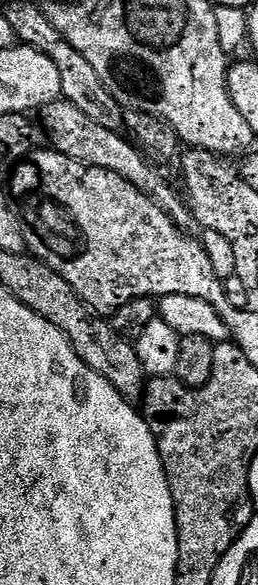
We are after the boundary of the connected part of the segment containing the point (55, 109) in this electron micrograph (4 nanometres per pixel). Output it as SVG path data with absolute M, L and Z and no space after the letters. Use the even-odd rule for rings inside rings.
M65 100L42 107L40 125L53 149L59 150L64 156L85 166L104 168L108 172L116 172L116 176L124 176L124 180L128 180L128 184L140 188L140 192L148 195L182 230L190 232L195 229L194 216L190 213L189 205L184 201L183 195L179 191L177 194L170 187L169 180L157 170L159 167L151 164L147 155L139 150L125 133L104 128L104 124L96 124L96 120L92 120L92 116L80 112L80 108L76 108L76 104Z

